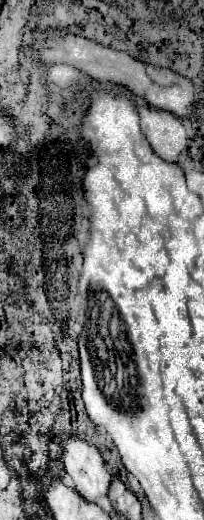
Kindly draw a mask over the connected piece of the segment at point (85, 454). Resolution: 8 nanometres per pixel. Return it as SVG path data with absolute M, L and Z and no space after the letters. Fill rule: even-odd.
M60 433L58 445L62 451L64 471L70 475L76 491L86 501L96 501L98 497L106 495L112 475L108 473L100 451L88 441L70 433Z

